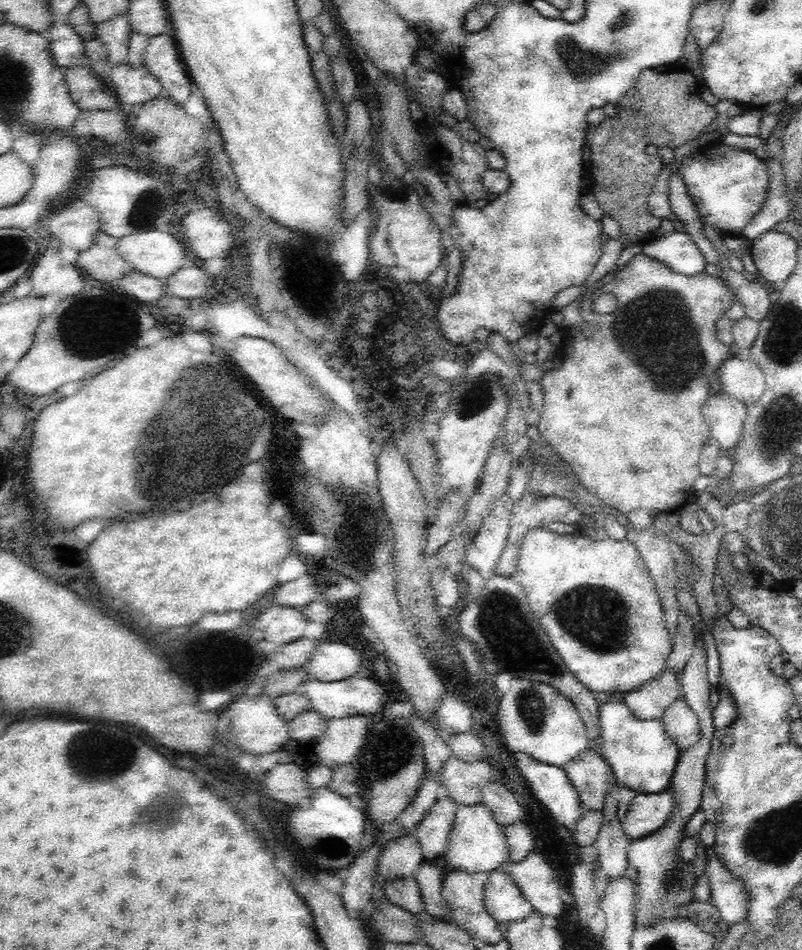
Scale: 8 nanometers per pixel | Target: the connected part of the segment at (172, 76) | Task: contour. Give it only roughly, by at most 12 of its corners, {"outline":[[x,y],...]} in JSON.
{"outline":[[172,32],[150,38],[144,66],[184,108],[192,78]]}

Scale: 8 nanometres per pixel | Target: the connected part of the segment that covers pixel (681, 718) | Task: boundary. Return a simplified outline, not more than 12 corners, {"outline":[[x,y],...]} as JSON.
{"outline":[[678,698],[662,716],[668,738],[692,748],[702,736],[700,720]]}

